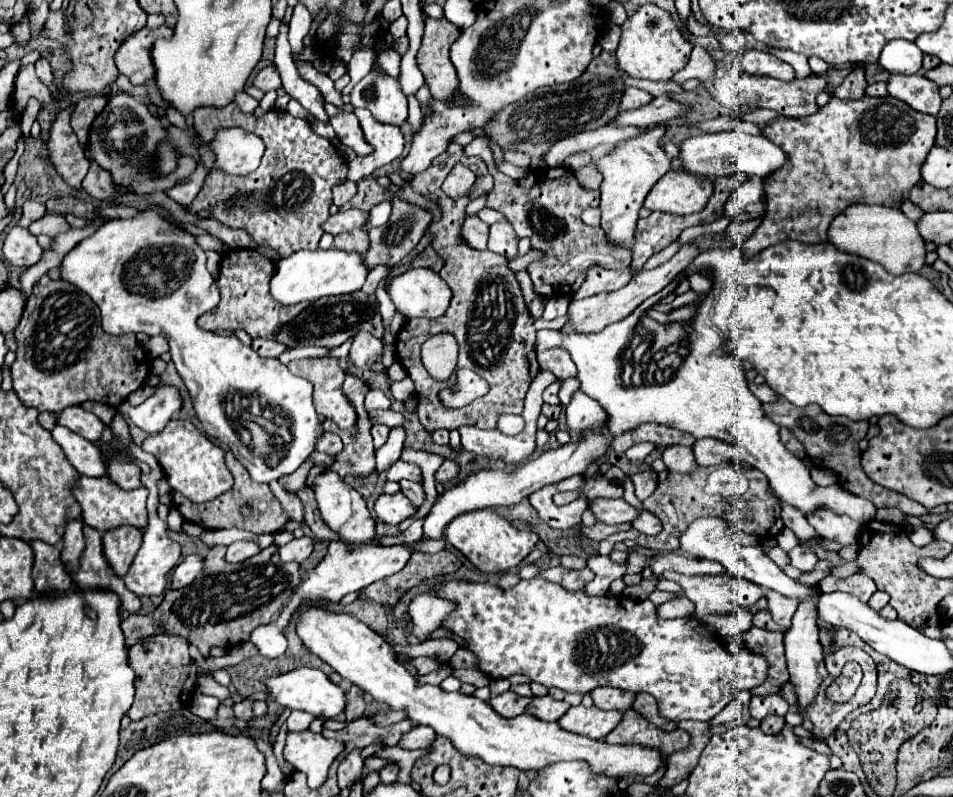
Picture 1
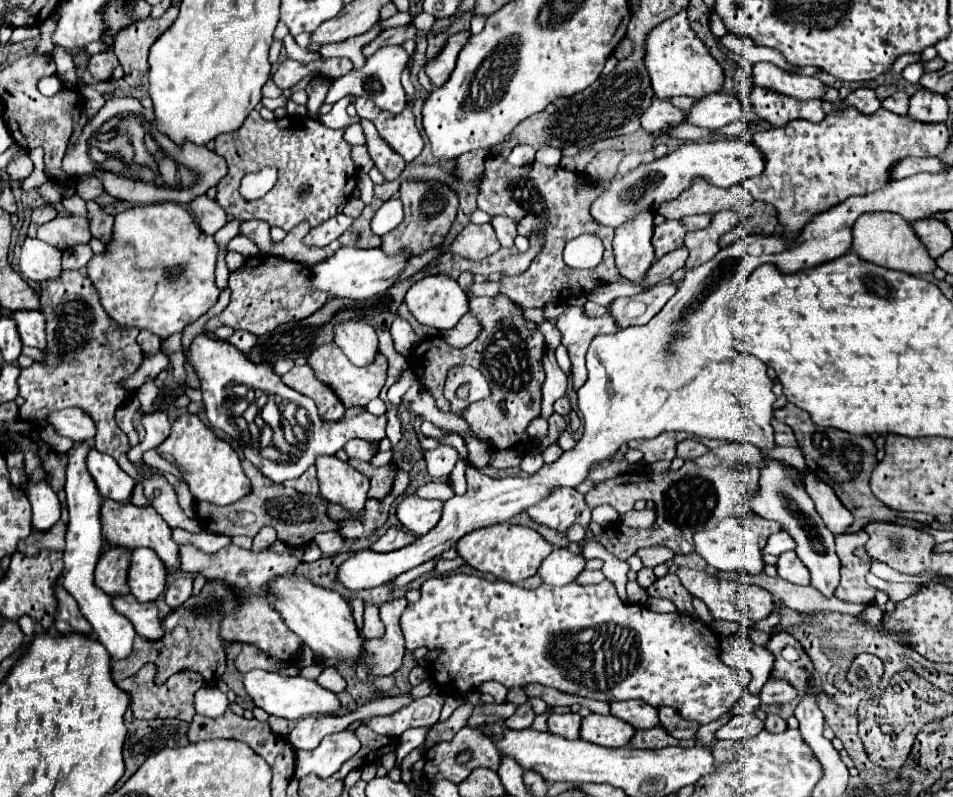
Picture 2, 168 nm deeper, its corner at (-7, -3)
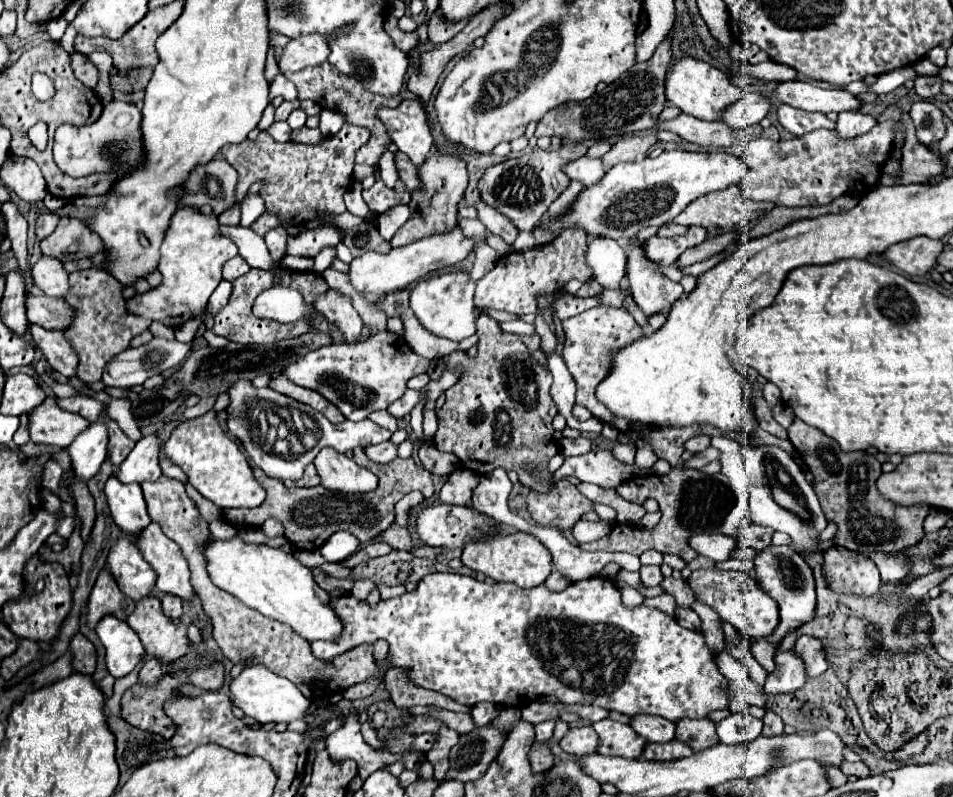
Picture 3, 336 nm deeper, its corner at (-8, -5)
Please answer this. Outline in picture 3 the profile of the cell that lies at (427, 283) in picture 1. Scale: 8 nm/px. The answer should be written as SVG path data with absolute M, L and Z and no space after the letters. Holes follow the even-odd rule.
M464 272L436 274L418 282L410 292L410 308L420 324L434 336L460 342L476 334L478 316L474 314L474 280Z

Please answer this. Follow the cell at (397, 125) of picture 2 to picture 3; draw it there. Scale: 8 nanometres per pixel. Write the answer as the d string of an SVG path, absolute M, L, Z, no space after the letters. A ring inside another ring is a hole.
M404 100L398 108L380 108L378 116L388 128L388 136L416 166L424 164L432 150L432 134L424 106L414 100Z

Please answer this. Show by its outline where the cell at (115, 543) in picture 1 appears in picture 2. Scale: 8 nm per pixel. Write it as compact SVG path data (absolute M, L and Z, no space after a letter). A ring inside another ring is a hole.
M111 546L101 554L95 568L95 582L109 596L129 592L127 572L131 564L131 552L133 550L125 546Z

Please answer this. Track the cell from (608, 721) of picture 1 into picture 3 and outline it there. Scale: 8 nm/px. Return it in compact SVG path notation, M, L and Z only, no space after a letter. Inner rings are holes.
M614 720L594 722L592 728L600 736L600 754L602 756L620 756L620 758L640 758L646 746L646 740L634 732L632 726L620 724Z

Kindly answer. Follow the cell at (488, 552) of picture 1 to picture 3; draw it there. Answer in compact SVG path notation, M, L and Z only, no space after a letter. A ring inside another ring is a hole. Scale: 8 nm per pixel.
M526 532L502 534L488 542L466 544L462 552L462 564L474 572L482 572L484 576L496 582L512 582L512 584L518 584L520 588L540 586L552 572L552 560L550 560L548 548L544 548L542 542L538 542L534 536Z

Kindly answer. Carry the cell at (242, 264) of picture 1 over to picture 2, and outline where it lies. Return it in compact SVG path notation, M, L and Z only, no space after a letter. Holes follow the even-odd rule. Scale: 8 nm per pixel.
M257 254L247 258L239 270L229 274L229 306L219 316L207 320L205 332L213 332L219 326L231 326L233 330L249 330L251 334L261 336L269 330L275 330L279 324L307 318L309 314L317 312L327 300L327 294L321 294L317 290L305 290L307 276L307 266L279 256Z

